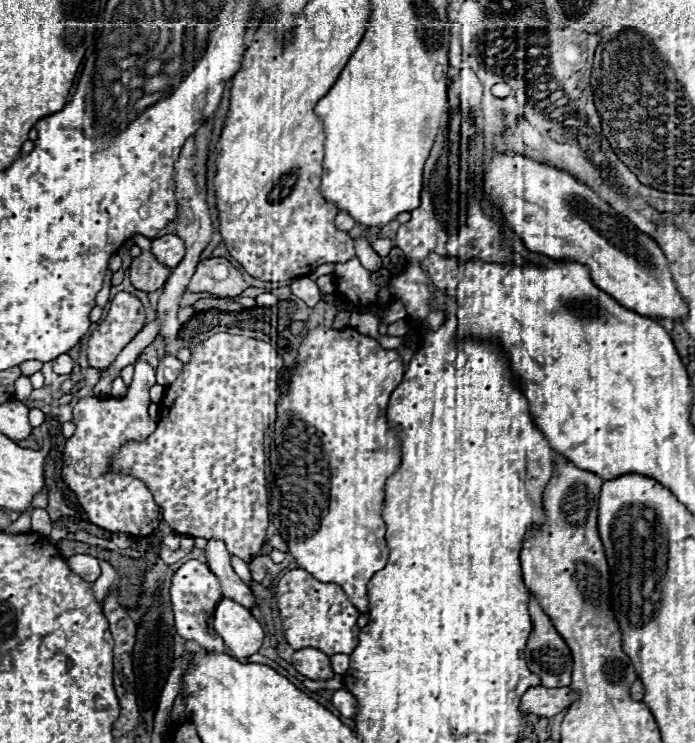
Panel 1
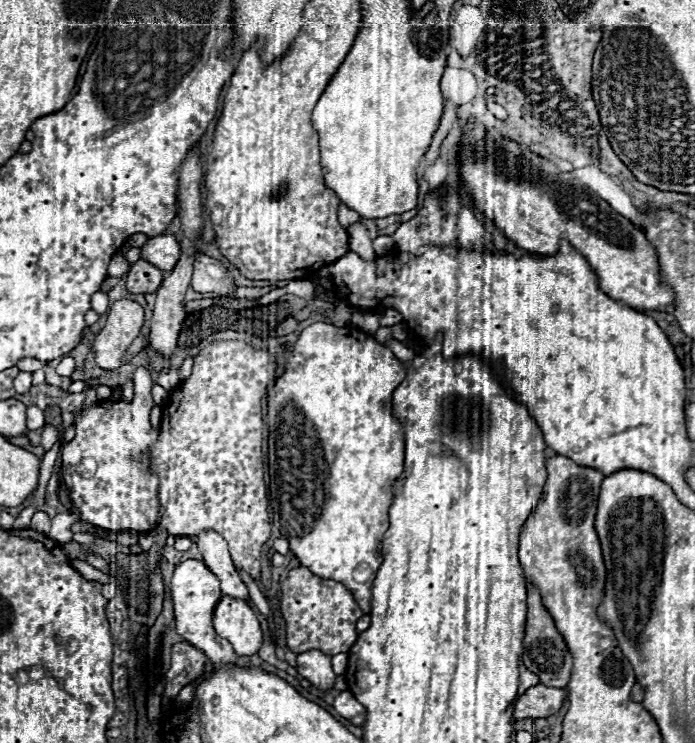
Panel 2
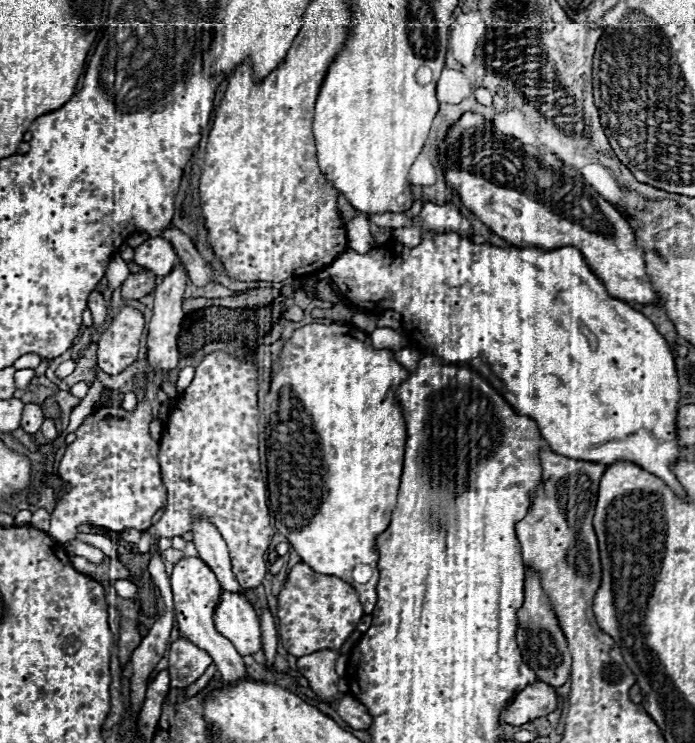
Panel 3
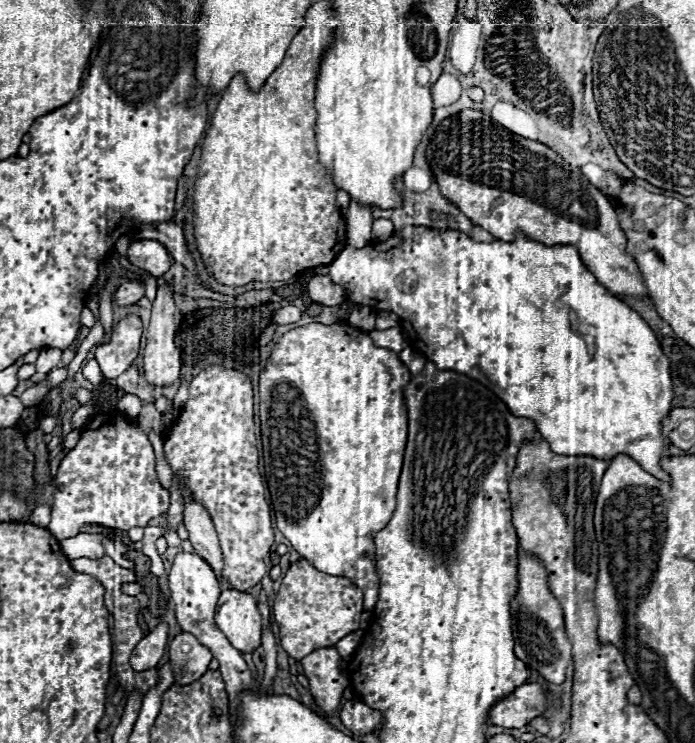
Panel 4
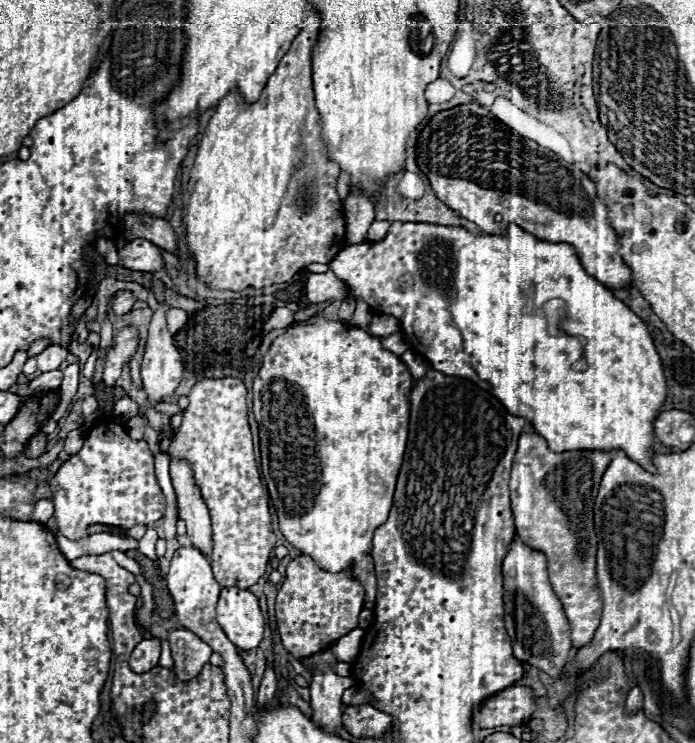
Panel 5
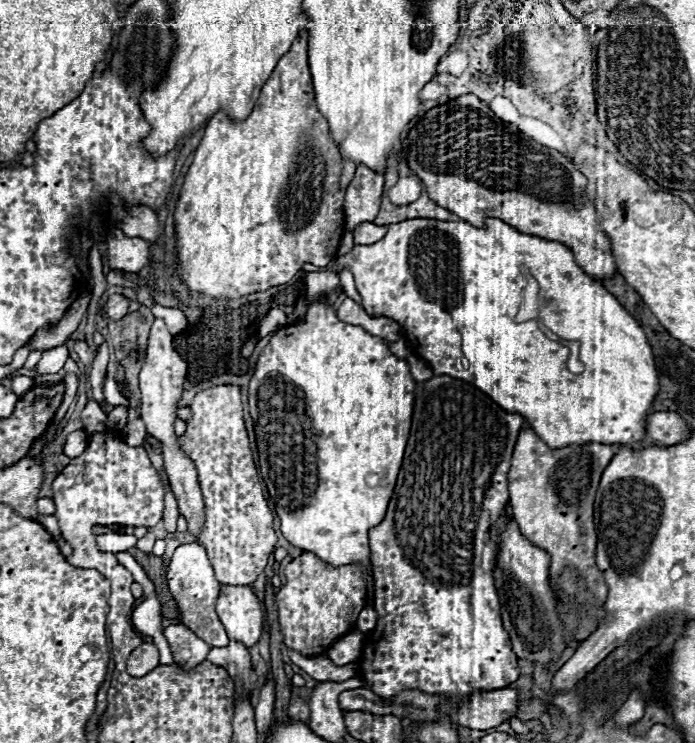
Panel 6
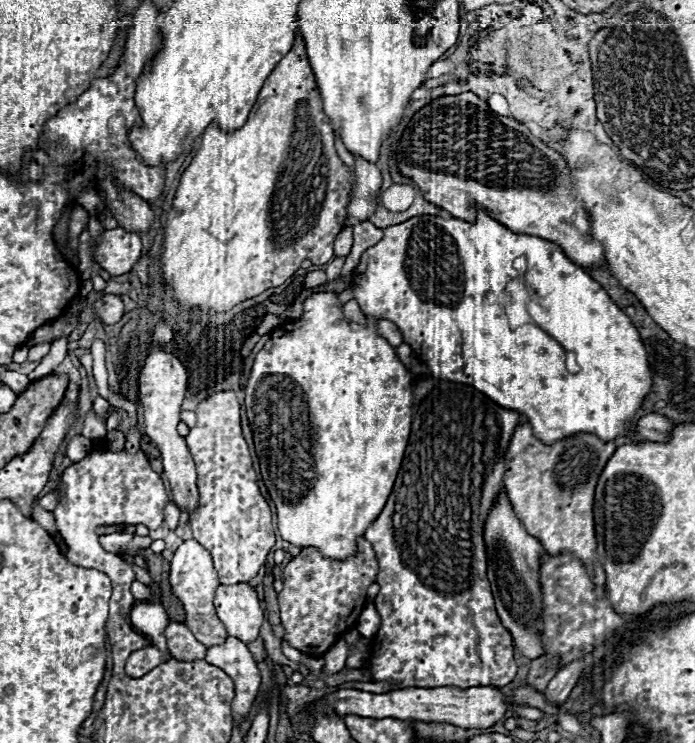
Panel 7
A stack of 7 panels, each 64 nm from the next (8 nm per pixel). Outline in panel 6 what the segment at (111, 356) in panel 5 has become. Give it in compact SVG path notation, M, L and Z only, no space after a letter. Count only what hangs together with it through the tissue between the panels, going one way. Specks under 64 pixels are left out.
M108 374L106 380L104 380L104 396L106 396L106 402L110 402L112 406L120 406L120 404L130 406L130 402L120 394L118 384L116 384L116 380L114 380L112 374Z

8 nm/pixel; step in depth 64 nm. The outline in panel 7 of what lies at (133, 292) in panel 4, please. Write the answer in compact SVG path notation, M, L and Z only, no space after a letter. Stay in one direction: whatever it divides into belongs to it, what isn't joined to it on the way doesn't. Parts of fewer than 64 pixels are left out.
M106 294L94 302L94 312L96 318L100 318L104 324L116 324L124 316L124 302L120 296Z

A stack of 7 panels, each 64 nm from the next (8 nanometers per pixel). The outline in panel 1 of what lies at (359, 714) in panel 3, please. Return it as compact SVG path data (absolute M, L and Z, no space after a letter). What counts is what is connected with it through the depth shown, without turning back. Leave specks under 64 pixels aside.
M336 690L334 694L332 694L332 704L340 710L340 714L344 714L344 716L348 716L348 718L354 718L356 716L356 712L358 712L358 702L356 702L356 698L348 692L348 690Z

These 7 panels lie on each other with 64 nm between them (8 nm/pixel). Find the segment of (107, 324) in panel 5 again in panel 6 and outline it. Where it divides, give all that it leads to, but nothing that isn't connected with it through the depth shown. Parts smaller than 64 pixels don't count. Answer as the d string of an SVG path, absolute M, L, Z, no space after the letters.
M104 340L102 346L98 348L98 354L92 362L92 370L90 370L90 384L92 384L92 398L102 404L104 400L104 394L102 394L102 380L106 376L106 366L108 366L108 356L110 356L110 350L108 350L108 342Z

